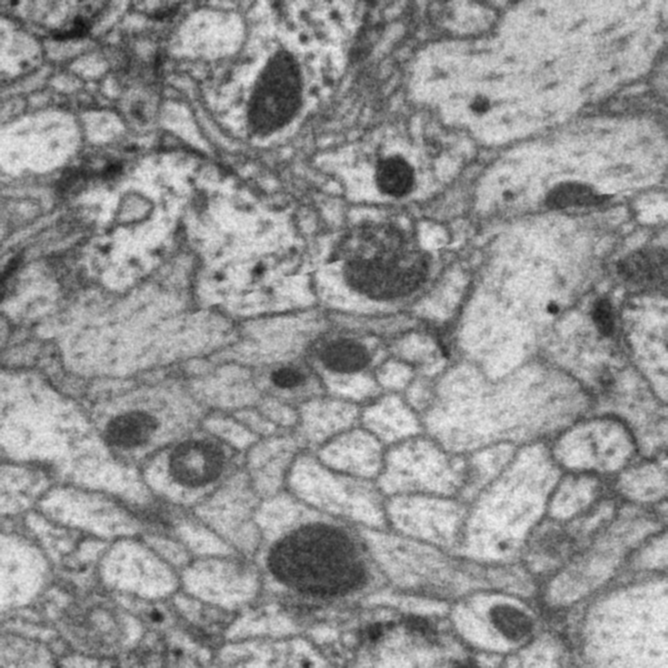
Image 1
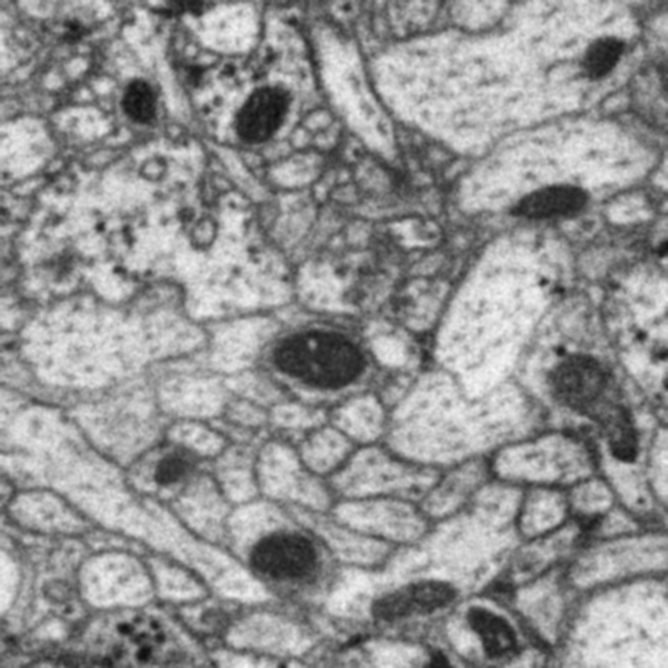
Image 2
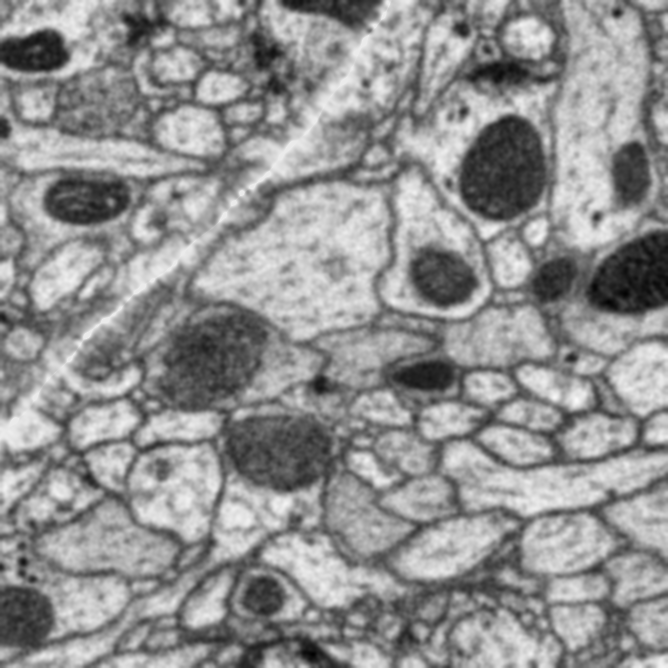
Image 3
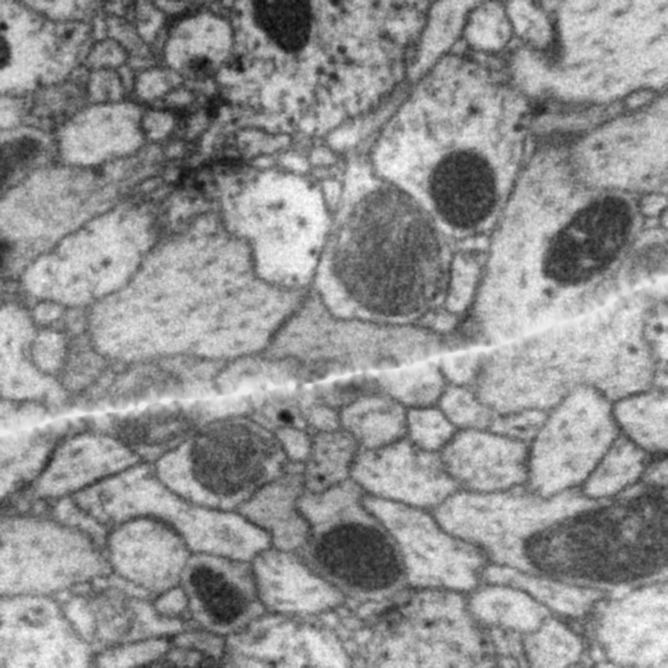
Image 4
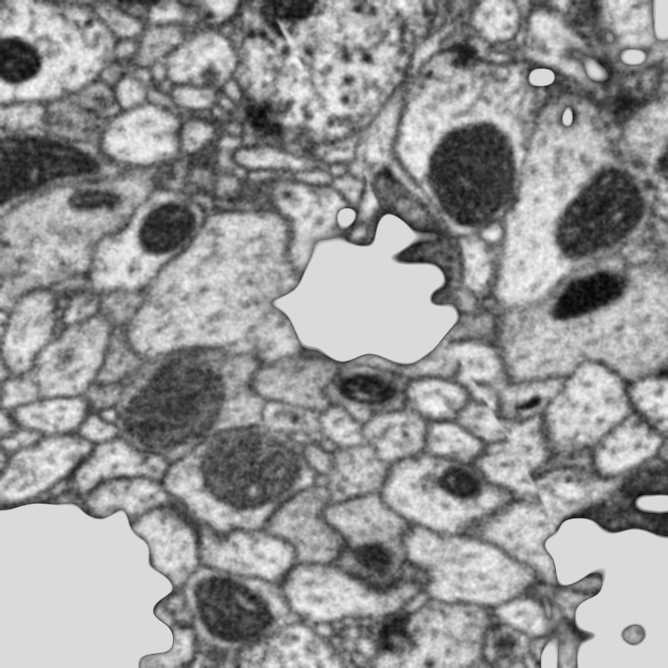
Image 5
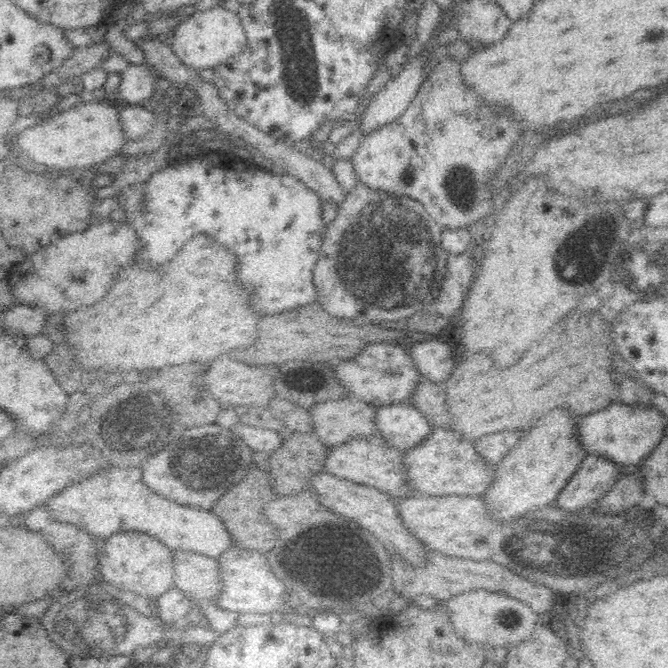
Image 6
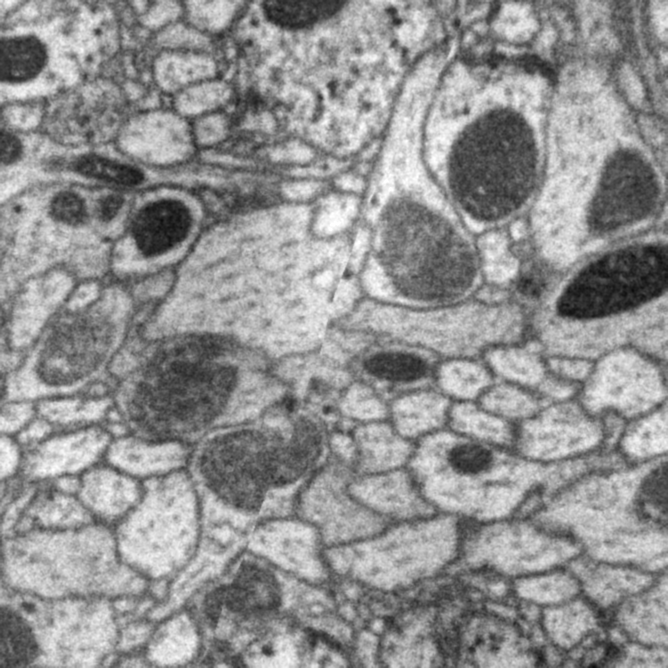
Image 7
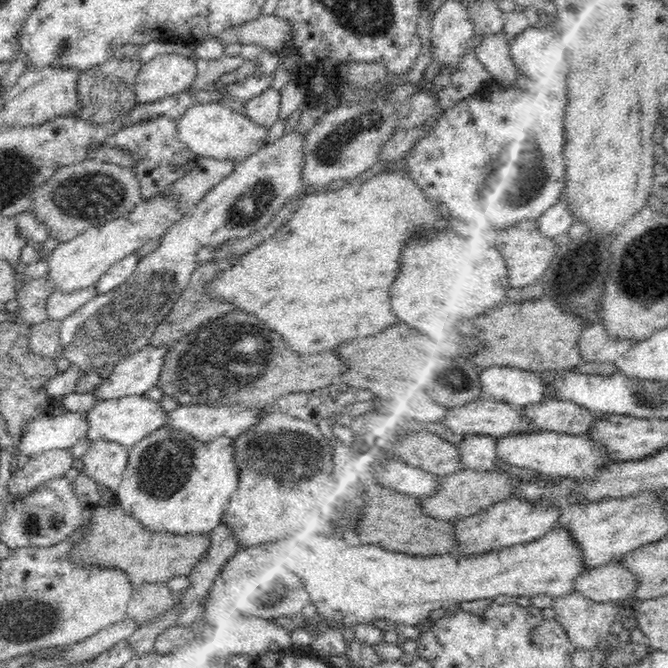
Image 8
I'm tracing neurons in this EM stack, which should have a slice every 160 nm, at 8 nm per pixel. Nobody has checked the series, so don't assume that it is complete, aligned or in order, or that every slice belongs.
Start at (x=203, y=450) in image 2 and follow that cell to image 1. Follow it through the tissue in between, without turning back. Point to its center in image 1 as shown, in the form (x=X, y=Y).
(x=226, y=429)

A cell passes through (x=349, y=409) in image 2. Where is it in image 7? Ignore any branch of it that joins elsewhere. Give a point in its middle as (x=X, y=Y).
(x=467, y=418)

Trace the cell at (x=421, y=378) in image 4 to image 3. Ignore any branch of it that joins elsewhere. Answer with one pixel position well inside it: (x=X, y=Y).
(x=486, y=388)

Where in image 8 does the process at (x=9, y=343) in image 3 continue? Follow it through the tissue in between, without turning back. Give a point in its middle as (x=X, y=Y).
(x=44, y=338)

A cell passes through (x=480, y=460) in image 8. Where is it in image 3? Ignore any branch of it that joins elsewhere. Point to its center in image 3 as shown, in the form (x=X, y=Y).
(x=482, y=483)

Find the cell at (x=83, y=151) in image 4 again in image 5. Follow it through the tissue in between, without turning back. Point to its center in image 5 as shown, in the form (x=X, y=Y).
(x=148, y=134)

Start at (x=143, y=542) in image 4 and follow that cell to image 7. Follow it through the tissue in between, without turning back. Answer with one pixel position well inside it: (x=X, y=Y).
(x=161, y=534)

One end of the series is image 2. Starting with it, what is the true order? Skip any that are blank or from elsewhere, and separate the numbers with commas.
2, 1, 6, 4, 5, 7, 3, 8

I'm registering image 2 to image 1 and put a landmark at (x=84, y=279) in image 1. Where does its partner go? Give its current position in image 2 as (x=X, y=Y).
(x=93, y=277)

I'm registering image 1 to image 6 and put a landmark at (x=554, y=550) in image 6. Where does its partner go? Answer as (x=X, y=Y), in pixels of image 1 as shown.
(x=563, y=548)

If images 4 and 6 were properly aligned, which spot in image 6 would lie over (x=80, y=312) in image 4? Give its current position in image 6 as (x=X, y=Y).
(x=86, y=310)

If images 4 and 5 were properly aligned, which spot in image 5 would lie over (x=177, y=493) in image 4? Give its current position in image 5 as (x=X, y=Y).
(x=177, y=505)

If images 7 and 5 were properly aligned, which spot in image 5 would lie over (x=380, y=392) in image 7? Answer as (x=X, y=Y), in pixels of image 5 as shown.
(x=381, y=414)

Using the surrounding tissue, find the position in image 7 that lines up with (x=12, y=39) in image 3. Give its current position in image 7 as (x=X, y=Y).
(x=11, y=46)

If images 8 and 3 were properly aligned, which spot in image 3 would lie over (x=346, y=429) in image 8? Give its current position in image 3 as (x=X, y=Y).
(x=352, y=419)

